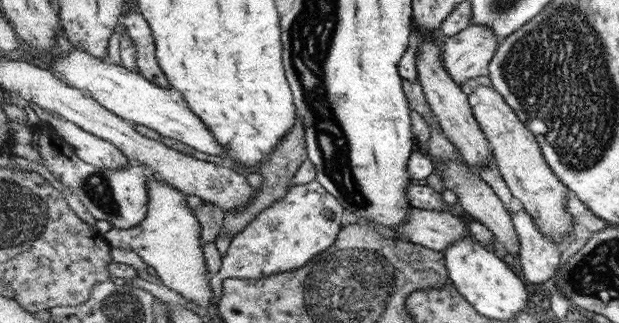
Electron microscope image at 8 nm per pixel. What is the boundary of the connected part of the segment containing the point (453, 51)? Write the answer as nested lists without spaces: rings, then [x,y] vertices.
[[[477,24],[442,38],[441,59],[445,71],[457,85],[466,81],[474,83],[475,79],[488,76],[489,64],[500,42],[489,26]]]

